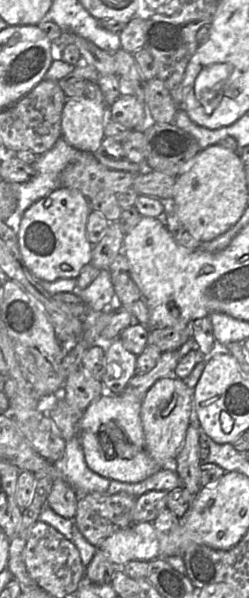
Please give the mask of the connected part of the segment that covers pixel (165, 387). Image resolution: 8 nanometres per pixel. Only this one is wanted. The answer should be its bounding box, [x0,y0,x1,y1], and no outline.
[141,377,193,465]

